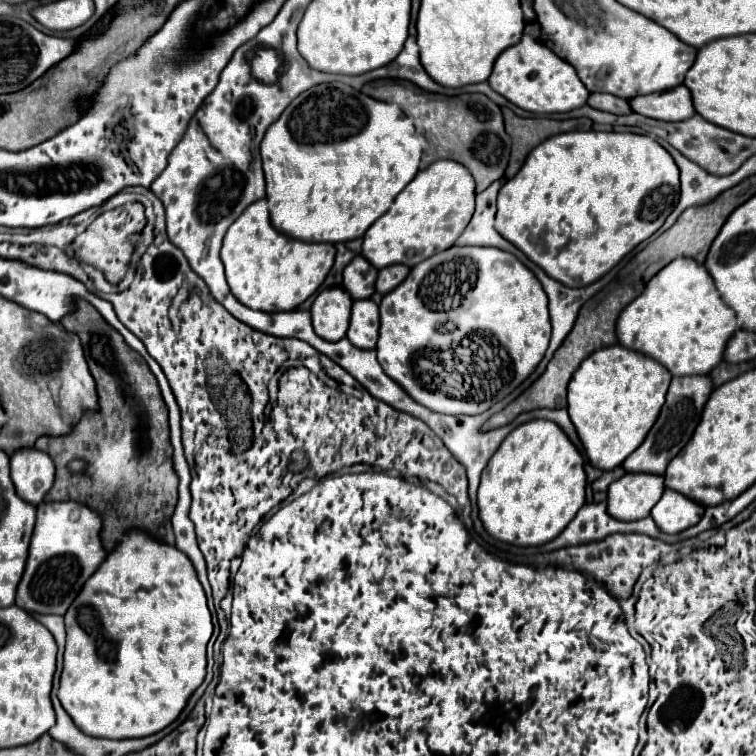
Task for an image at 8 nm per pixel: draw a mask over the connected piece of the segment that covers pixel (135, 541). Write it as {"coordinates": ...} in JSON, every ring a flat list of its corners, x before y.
{"coordinates":[[130,531,124,535,124,539,118,543,118,547,106,557,106,561,98,567,98,571,86,581,82,587,82,593,74,599,70,609,64,615,66,621,66,651,64,651,64,671,60,677,60,689,58,689,58,699,66,713,72,717,72,721,90,737,100,737,100,739,136,739,136,737,146,737,162,731,168,727,186,707,188,699,192,693,202,685,206,677,206,645,212,637,212,617,210,609,206,605,206,595,204,589,196,577,196,571,192,567,192,561,188,561,186,555,182,555,176,547,158,543,152,537,148,537,144,531]]}

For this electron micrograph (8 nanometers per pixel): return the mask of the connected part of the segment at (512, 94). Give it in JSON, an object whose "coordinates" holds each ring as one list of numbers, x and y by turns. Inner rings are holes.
{"coordinates":[[524,35,516,45,508,47,494,63,492,75,488,77,490,87,506,97,510,103,532,111,532,113,564,113,586,105,590,91,582,85,576,69,556,57,540,41]]}

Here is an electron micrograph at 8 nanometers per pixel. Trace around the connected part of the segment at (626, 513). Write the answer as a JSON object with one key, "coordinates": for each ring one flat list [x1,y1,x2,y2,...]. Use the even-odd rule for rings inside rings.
{"coordinates":[[624,473,608,489,608,511,620,521,648,517,664,493,664,477,650,473]]}

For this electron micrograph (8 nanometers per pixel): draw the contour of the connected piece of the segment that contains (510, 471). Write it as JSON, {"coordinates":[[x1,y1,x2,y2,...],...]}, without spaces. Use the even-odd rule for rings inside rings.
{"coordinates":[[534,419,516,427,498,447,498,451,488,461,482,471,482,481,478,487,478,507,480,519,486,531,504,543,520,547,536,547,552,541,562,533,562,529,574,519,578,509,586,499,586,471,584,459,568,435,548,419]]}

